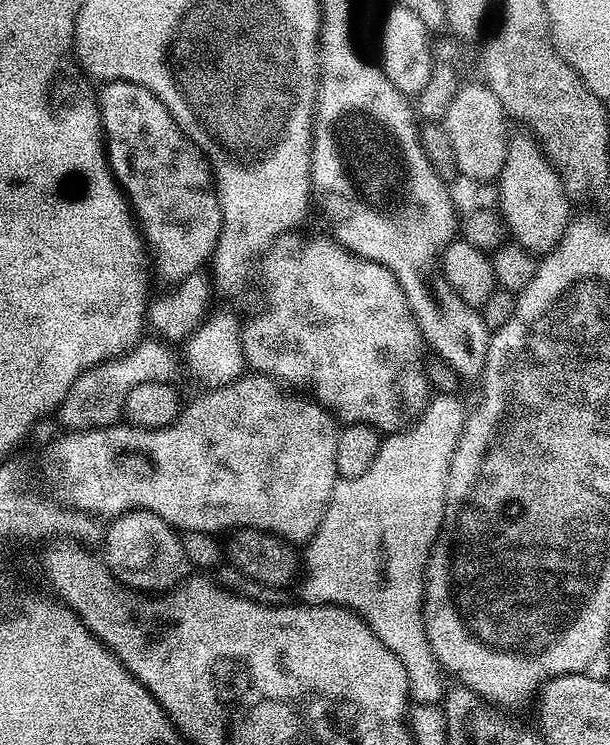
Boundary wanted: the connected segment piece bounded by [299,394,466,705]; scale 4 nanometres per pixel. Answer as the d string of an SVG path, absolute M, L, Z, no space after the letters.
M433 395L415 424L381 439L377 456L361 477L337 479L326 514L302 552L299 584L304 600L301 601L308 606L327 604L351 608L361 616L372 633L402 662L408 675L408 691L417 704L439 705L446 691L445 677L424 629L424 567L444 521L448 471L466 419L466 408L456 396Z

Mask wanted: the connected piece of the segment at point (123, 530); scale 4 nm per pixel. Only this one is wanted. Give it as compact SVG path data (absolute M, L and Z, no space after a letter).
M136 509L115 517L109 524L102 558L112 575L126 588L146 594L163 594L183 579L188 563L179 533L160 515Z

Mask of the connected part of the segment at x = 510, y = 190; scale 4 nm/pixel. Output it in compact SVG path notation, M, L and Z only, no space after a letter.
M513 135L508 142L505 164L498 177L500 205L498 211L511 239L533 254L547 254L564 237L570 223L570 197L564 191L556 167L548 161L531 135Z

